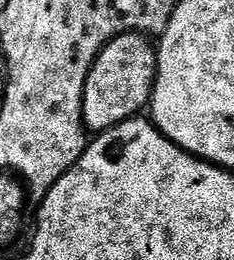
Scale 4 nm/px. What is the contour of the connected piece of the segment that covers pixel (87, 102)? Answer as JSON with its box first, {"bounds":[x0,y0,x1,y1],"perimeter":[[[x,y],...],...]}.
{"bounds":[82,32,158,131],"perimeter":[[[137,32],[119,34],[99,52],[90,68],[82,97],[82,123],[87,131],[110,130],[116,124],[141,115],[149,107],[158,68],[158,56],[150,42],[149,37]]]}

